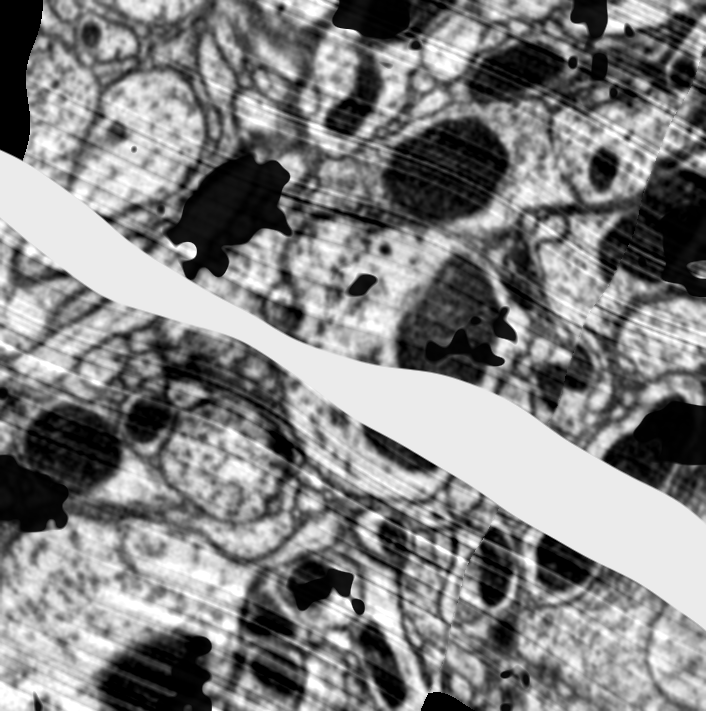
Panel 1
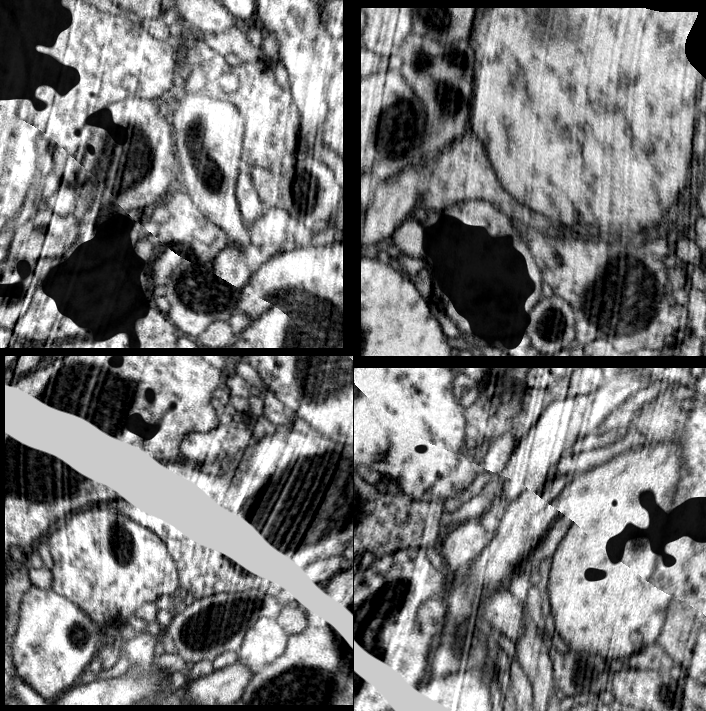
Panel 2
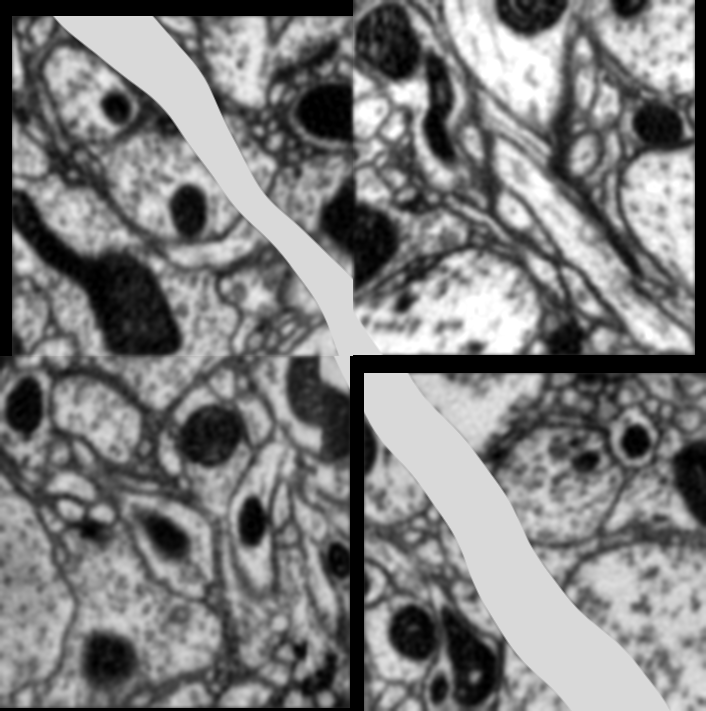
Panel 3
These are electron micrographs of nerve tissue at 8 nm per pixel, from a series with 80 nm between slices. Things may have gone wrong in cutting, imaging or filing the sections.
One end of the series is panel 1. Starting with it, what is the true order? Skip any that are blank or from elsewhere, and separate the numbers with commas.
1, 2, 3

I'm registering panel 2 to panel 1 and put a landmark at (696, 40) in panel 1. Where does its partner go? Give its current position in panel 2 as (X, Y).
(68, 670)

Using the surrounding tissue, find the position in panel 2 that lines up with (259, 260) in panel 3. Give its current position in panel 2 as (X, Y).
(225, 482)

